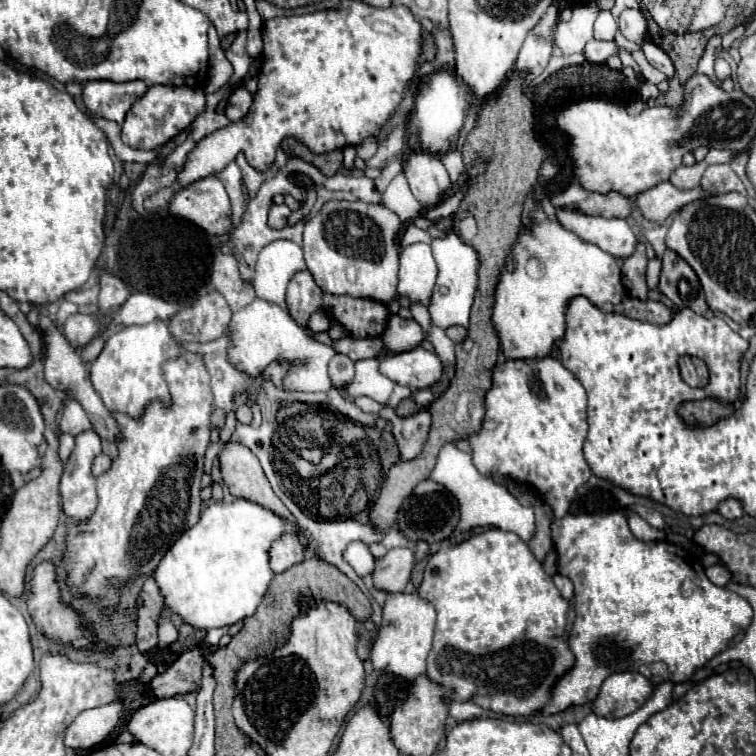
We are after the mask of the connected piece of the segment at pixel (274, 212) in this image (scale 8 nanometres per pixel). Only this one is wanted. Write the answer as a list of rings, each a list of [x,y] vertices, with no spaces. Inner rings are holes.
[[[273,204],[273,206],[269,208],[269,220],[267,220],[267,224],[269,224],[271,228],[283,228],[283,226],[287,224],[289,214],[291,214],[289,206],[285,206],[285,204]]]

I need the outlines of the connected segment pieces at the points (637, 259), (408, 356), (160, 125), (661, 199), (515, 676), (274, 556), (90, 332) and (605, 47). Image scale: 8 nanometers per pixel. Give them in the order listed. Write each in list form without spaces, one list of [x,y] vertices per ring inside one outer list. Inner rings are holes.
[[[639,242],[635,252],[629,258],[625,258],[625,264],[621,268],[623,286],[627,288],[629,296],[635,296],[639,300],[647,300],[647,294],[649,294],[649,286],[645,282],[645,268],[647,268],[645,244]]]
[[[415,346],[403,352],[389,352],[379,362],[379,372],[395,384],[407,386],[413,392],[433,386],[441,378],[441,360],[435,352]]]
[[[151,86],[147,94],[139,98],[129,110],[121,128],[123,142],[141,150],[153,150],[157,146],[163,146],[181,130],[185,130],[195,120],[195,116],[203,112],[203,108],[205,92],[199,88],[193,90],[189,86]]]
[[[659,182],[653,188],[643,190],[635,196],[635,208],[643,214],[643,218],[661,224],[675,210],[683,208],[693,200],[699,200],[701,196],[703,196],[701,188],[677,190],[671,182]]]
[[[493,528],[493,530],[485,530],[481,534],[475,534],[475,536],[469,536],[467,540],[463,542],[451,542],[451,540],[443,540],[439,544],[439,550],[435,554],[431,554],[427,566],[425,566],[425,572],[423,572],[423,580],[419,584],[419,590],[417,594],[431,602],[435,606],[435,612],[437,612],[437,626],[435,626],[435,638],[433,638],[433,648],[427,656],[427,678],[447,690],[451,690],[451,694],[447,696],[447,700],[453,700],[453,702],[465,702],[465,700],[473,700],[477,694],[477,704],[485,710],[493,710],[497,714],[507,714],[507,716],[533,716],[533,714],[539,714],[551,700],[551,690],[553,686],[557,684],[557,680],[567,674],[573,664],[575,664],[575,656],[569,648],[569,644],[565,642],[563,634],[565,634],[565,624],[567,624],[567,612],[569,612],[569,600],[565,600],[561,596],[561,592],[555,588],[551,576],[543,570],[543,564],[533,556],[533,552],[529,550],[529,546],[519,538],[515,536],[515,532],[505,532],[505,530],[499,530],[499,528]]]
[[[285,532],[269,548],[269,566],[273,572],[285,572],[291,564],[297,564],[305,558],[305,548],[293,532]]]
[[[73,314],[63,324],[63,336],[67,338],[67,342],[73,348],[85,346],[93,340],[93,336],[99,332],[99,328],[101,328],[101,324],[97,318],[91,318],[87,314]]]
[[[591,40],[587,42],[587,46],[583,48],[583,56],[589,60],[589,62],[605,62],[609,56],[617,54],[619,52],[619,46],[615,40],[609,40],[609,42],[601,42],[601,40]]]

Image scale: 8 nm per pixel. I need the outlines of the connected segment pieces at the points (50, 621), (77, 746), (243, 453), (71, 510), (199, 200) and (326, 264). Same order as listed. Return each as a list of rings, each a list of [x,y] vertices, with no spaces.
[[[43,562],[35,568],[35,574],[33,574],[33,580],[31,580],[31,592],[27,594],[27,608],[29,608],[29,614],[33,616],[37,628],[47,634],[51,640],[57,640],[57,642],[65,642],[65,644],[73,644],[75,648],[85,648],[93,642],[93,634],[87,626],[81,626],[81,616],[73,612],[73,608],[65,606],[61,602],[61,596],[59,596],[59,586],[57,586],[57,580],[55,580],[55,568],[53,564],[49,562]]]
[[[115,700],[97,708],[83,710],[65,732],[65,746],[73,750],[91,750],[101,744],[119,724],[123,702]]]
[[[229,442],[219,454],[219,460],[221,460],[223,480],[229,492],[233,494],[233,498],[245,498],[267,510],[273,510],[277,516],[281,516],[285,522],[297,528],[297,520],[291,516],[291,512],[287,512],[283,502],[273,494],[257,456],[251,454],[247,446]]]
[[[85,430],[75,436],[75,448],[65,462],[61,476],[63,512],[71,520],[85,520],[97,508],[95,476],[91,474],[91,464],[99,454],[101,438],[95,430]]]
[[[207,176],[182,188],[171,200],[171,212],[199,224],[213,236],[229,234],[231,202],[223,184],[215,176]]]
[[[331,200],[305,224],[303,252],[307,270],[325,294],[347,294],[389,304],[397,294],[399,246],[395,238],[401,226],[399,216],[381,204]]]

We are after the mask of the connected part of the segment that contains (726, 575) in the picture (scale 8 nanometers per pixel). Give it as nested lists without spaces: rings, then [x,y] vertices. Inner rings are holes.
[[[715,564],[715,566],[705,568],[705,574],[715,586],[725,586],[731,580],[731,572],[727,572],[727,568],[723,568],[723,564]]]

